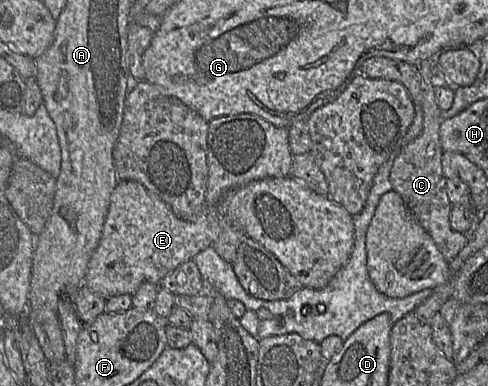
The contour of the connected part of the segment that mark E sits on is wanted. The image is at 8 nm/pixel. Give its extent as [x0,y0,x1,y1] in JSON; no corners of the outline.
[84,175,355,299]

